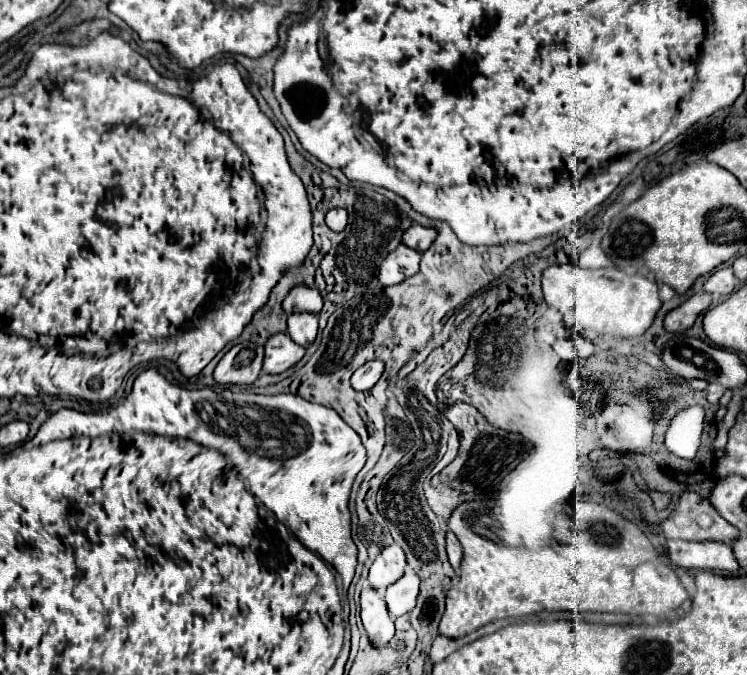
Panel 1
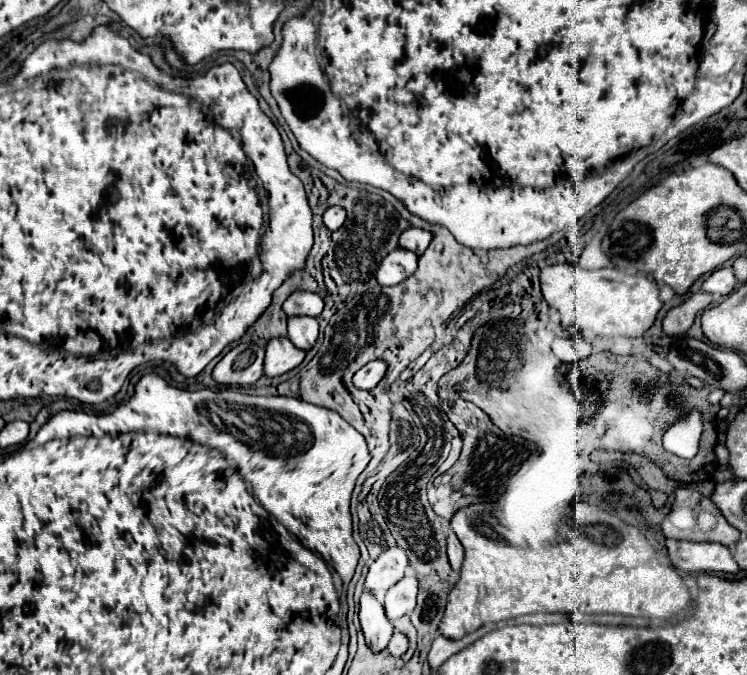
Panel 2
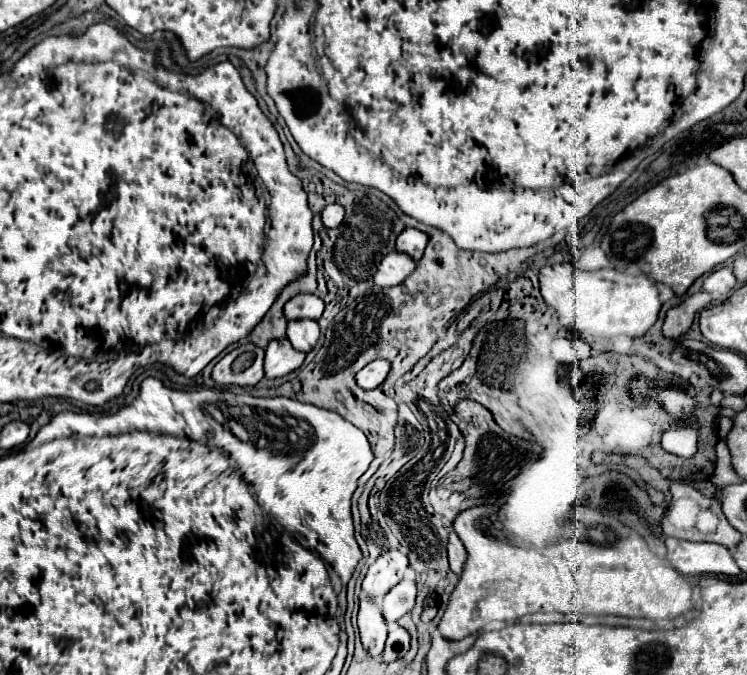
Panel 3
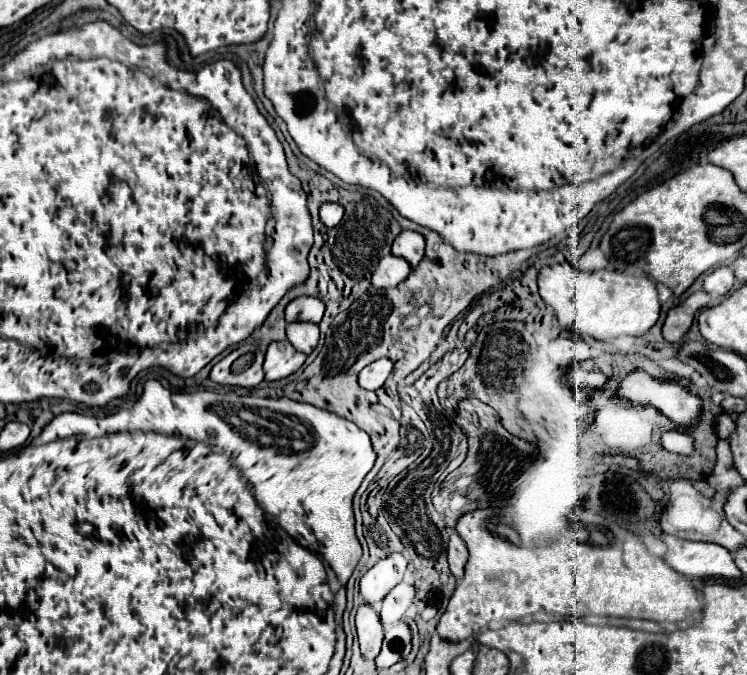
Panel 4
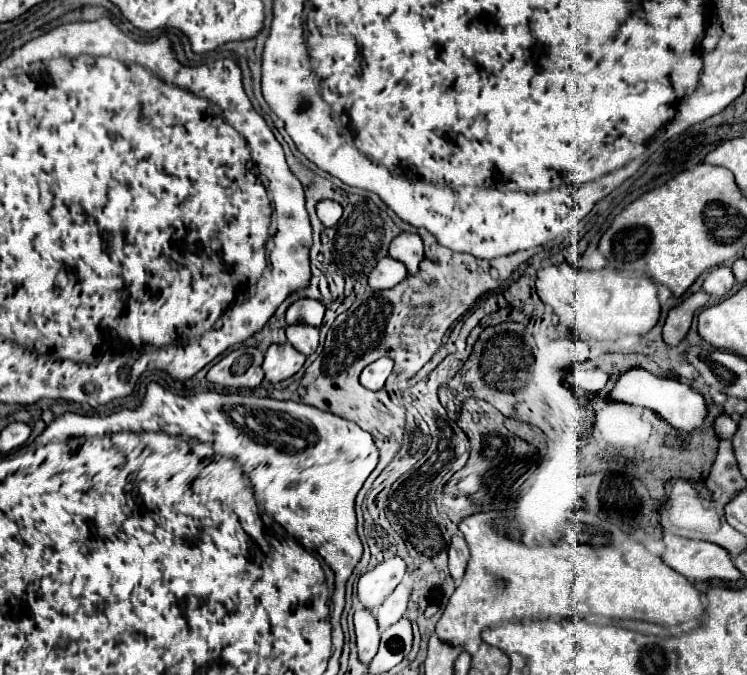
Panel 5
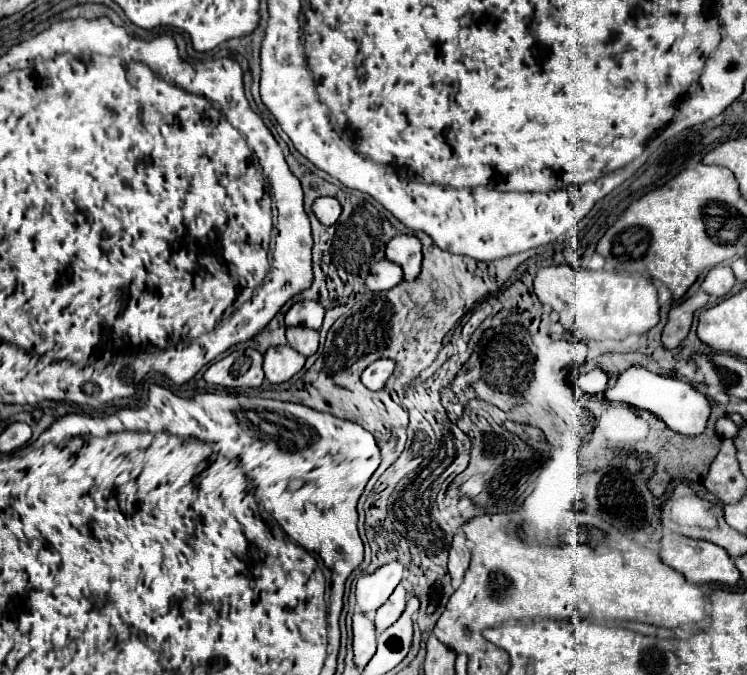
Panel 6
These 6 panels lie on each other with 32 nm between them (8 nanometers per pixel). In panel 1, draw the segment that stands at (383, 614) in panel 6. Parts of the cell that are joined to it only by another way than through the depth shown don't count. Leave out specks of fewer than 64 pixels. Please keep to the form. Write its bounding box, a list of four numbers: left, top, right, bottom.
[384,568,420,618]

